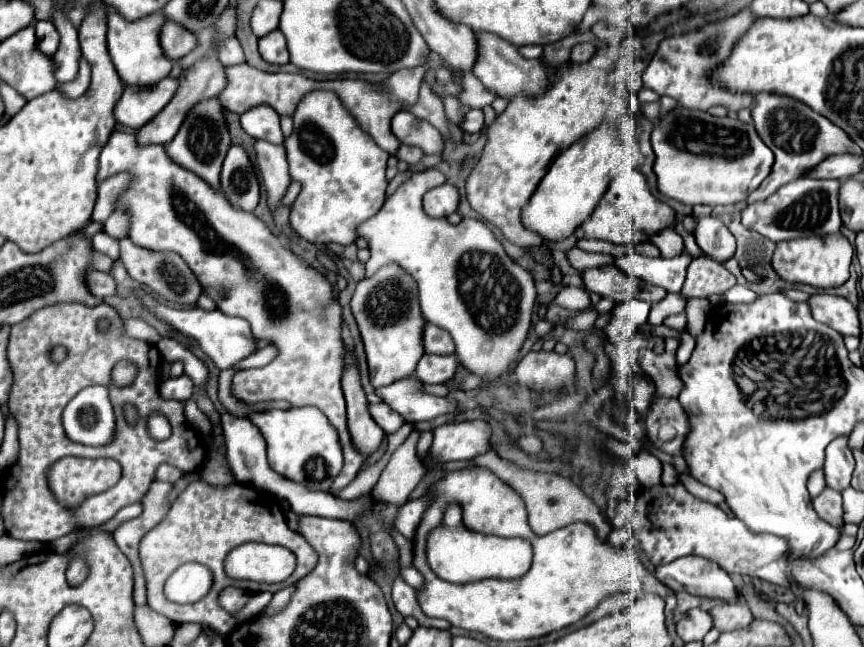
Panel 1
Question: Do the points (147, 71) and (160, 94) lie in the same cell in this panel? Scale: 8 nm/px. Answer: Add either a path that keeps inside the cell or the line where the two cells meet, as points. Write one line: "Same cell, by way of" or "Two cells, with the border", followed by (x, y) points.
Two cells, with the border (126, 86), (152, 87), (158, 85), (159, 81), (162, 81), (163, 79), (165, 79), (165, 77), (169, 76)

